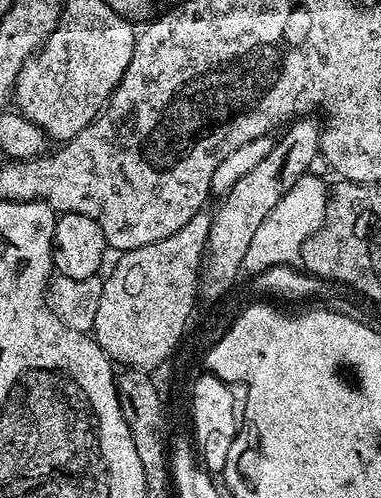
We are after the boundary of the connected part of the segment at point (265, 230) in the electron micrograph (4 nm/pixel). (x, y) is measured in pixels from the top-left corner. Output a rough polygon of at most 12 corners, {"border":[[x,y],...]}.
{"border":[[307,173],[264,217],[243,259],[255,275],[294,265],[326,216]]}

